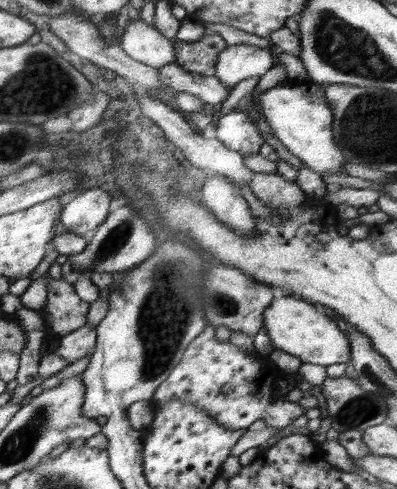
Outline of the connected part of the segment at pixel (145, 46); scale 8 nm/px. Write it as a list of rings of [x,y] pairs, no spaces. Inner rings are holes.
[[[141,19],[130,21],[120,40],[127,55],[147,65],[159,68],[177,61],[173,41]]]

